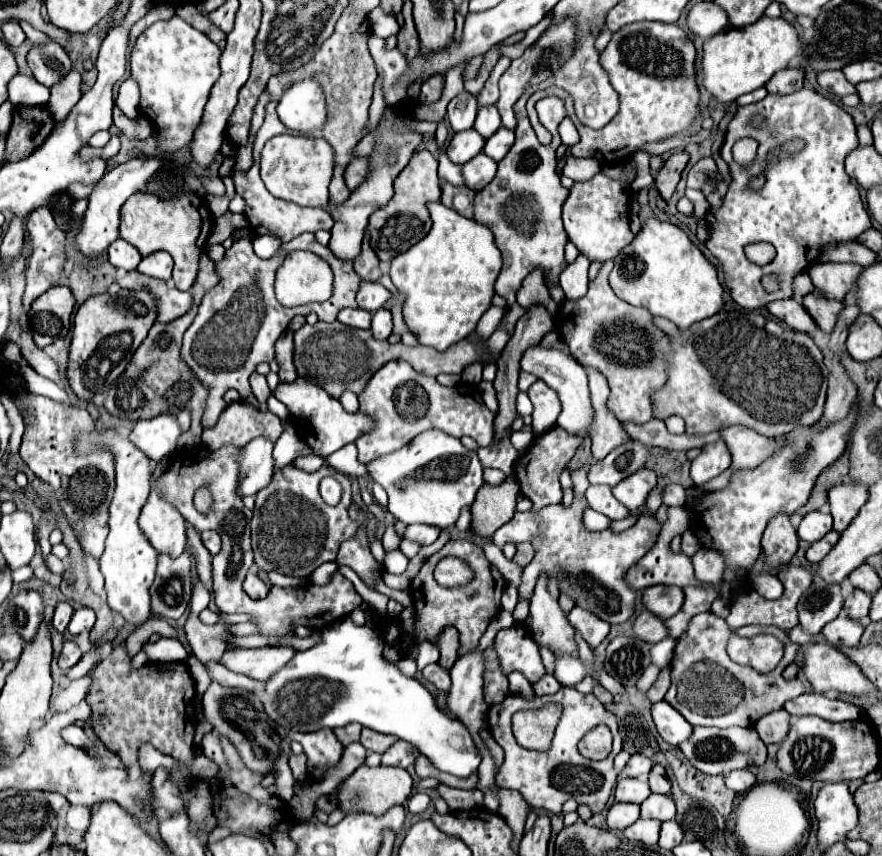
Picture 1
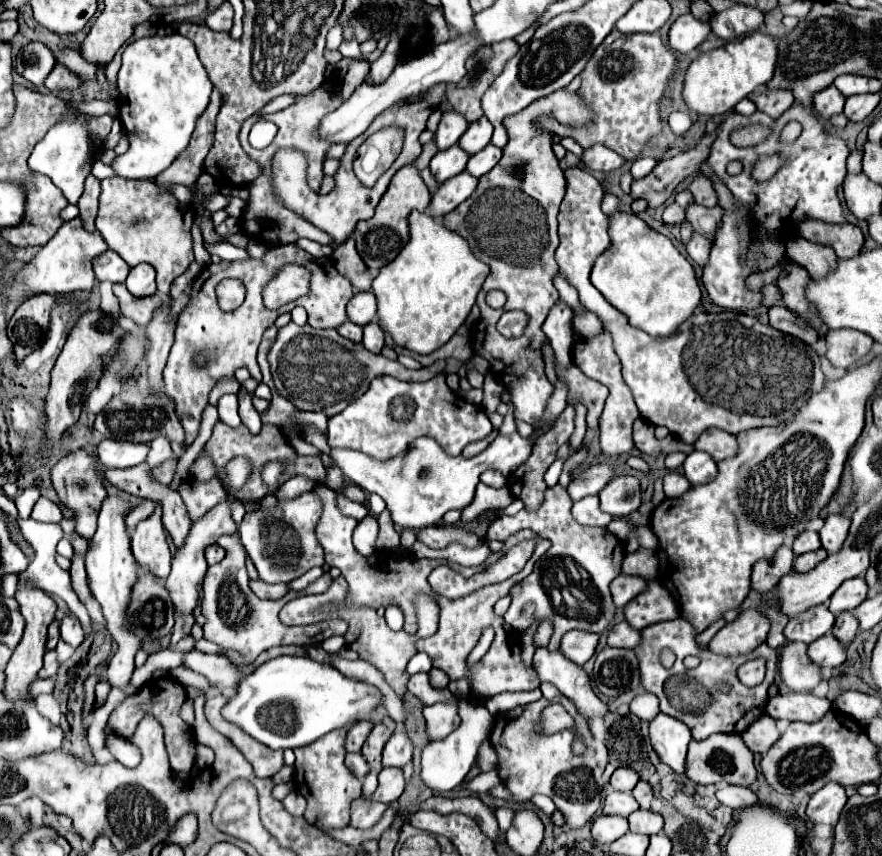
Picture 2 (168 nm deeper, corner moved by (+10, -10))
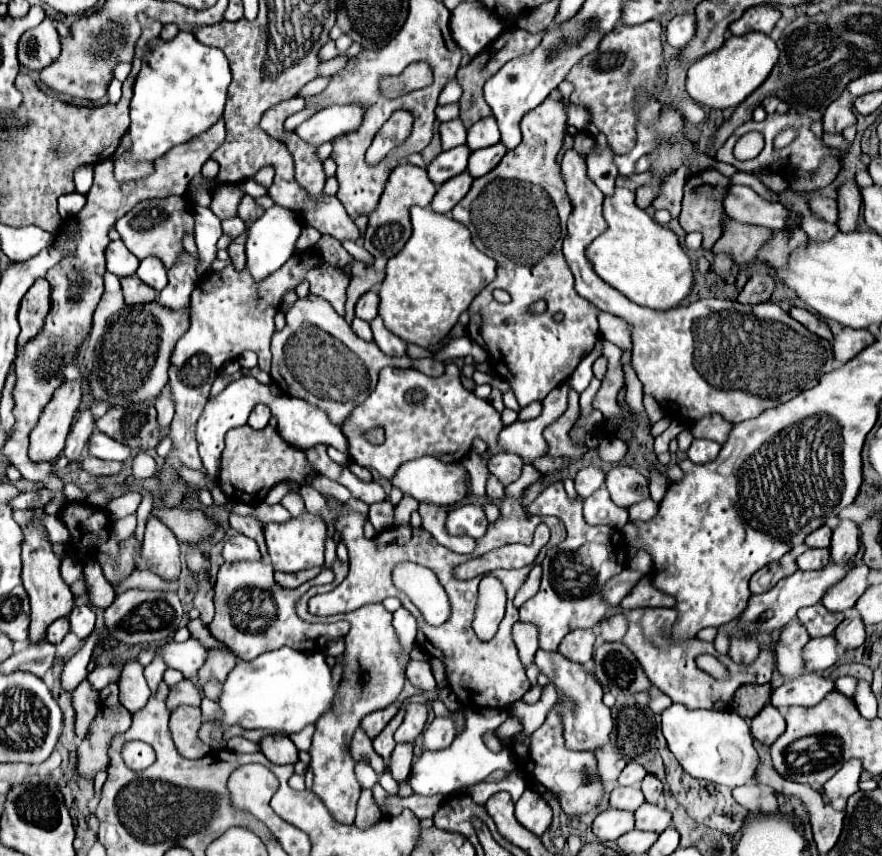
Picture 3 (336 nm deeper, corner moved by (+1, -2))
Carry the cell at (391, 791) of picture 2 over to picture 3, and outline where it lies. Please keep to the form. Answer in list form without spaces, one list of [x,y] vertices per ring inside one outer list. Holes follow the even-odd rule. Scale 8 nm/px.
[[[399,743],[389,759],[389,769],[395,781],[405,781],[409,777],[411,759],[413,759],[413,743]]]

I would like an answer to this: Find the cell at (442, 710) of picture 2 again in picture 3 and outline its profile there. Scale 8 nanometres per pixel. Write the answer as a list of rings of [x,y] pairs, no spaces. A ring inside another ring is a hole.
[[[435,717],[433,723],[423,731],[423,749],[439,751],[453,743],[455,739],[455,721],[447,717]]]

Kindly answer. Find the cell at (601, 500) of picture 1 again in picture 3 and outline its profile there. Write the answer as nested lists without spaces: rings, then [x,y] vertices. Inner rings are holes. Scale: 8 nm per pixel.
[[[605,487],[597,489],[591,497],[583,501],[583,515],[591,525],[609,525],[617,531],[621,531],[623,525],[629,521],[627,509],[617,507]]]

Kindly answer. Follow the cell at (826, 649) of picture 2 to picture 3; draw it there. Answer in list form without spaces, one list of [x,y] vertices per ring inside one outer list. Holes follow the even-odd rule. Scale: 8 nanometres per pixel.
[[[833,635],[809,639],[807,647],[803,647],[803,661],[807,671],[825,671],[831,669],[839,659],[837,641]]]

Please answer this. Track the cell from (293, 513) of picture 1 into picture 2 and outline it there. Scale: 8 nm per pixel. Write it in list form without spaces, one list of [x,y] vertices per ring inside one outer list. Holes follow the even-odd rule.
[[[314,491],[294,499],[278,499],[270,509],[256,509],[244,515],[238,529],[242,545],[258,575],[266,583],[288,583],[312,567],[324,565],[324,551],[316,539],[316,525],[322,517],[322,501]]]

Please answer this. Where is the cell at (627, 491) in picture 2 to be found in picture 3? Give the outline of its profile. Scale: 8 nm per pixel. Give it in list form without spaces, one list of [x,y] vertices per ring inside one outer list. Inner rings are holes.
[[[627,465],[613,467],[605,477],[605,487],[611,493],[611,499],[623,509],[649,497],[649,481]]]

